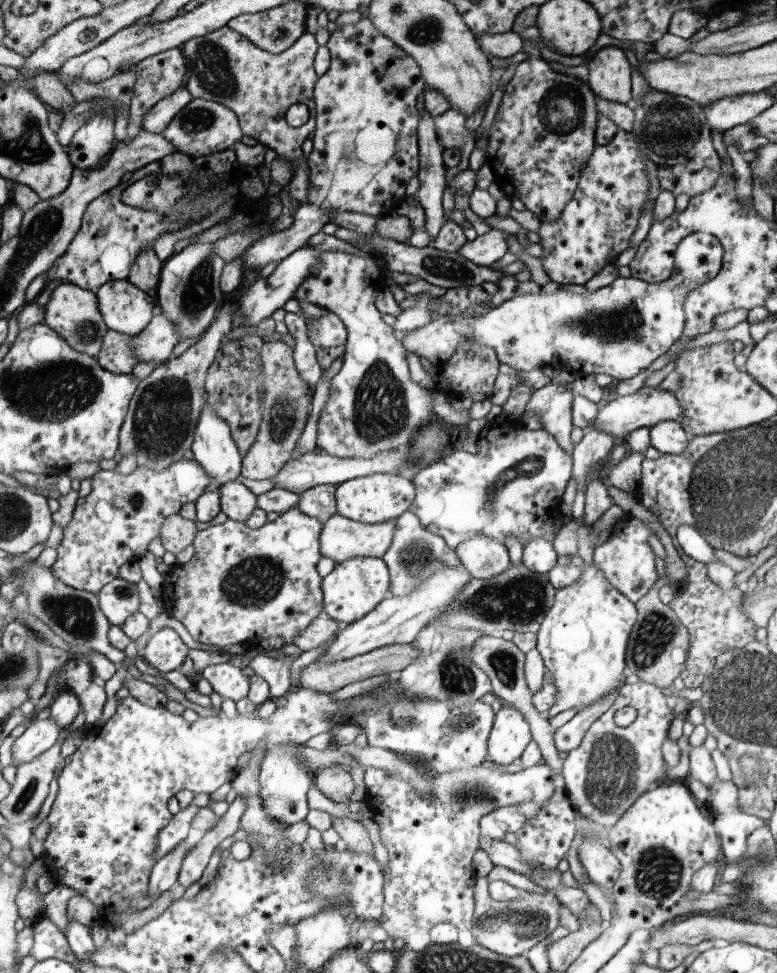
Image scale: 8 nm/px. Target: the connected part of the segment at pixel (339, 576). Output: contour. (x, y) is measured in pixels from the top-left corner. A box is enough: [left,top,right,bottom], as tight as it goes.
[322,557,390,623]

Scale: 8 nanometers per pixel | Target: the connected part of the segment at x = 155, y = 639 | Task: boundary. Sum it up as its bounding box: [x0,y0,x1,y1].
[141,627,188,672]

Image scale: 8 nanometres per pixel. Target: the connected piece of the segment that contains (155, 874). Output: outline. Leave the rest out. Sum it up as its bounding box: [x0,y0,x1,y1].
[146,844,187,898]

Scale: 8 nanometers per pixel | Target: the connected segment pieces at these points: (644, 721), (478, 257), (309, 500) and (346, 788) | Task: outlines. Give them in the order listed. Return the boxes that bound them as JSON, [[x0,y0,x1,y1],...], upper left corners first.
[[562,681,672,827],[458,228,508,267],[297,485,336,522],[314,765,354,802]]

